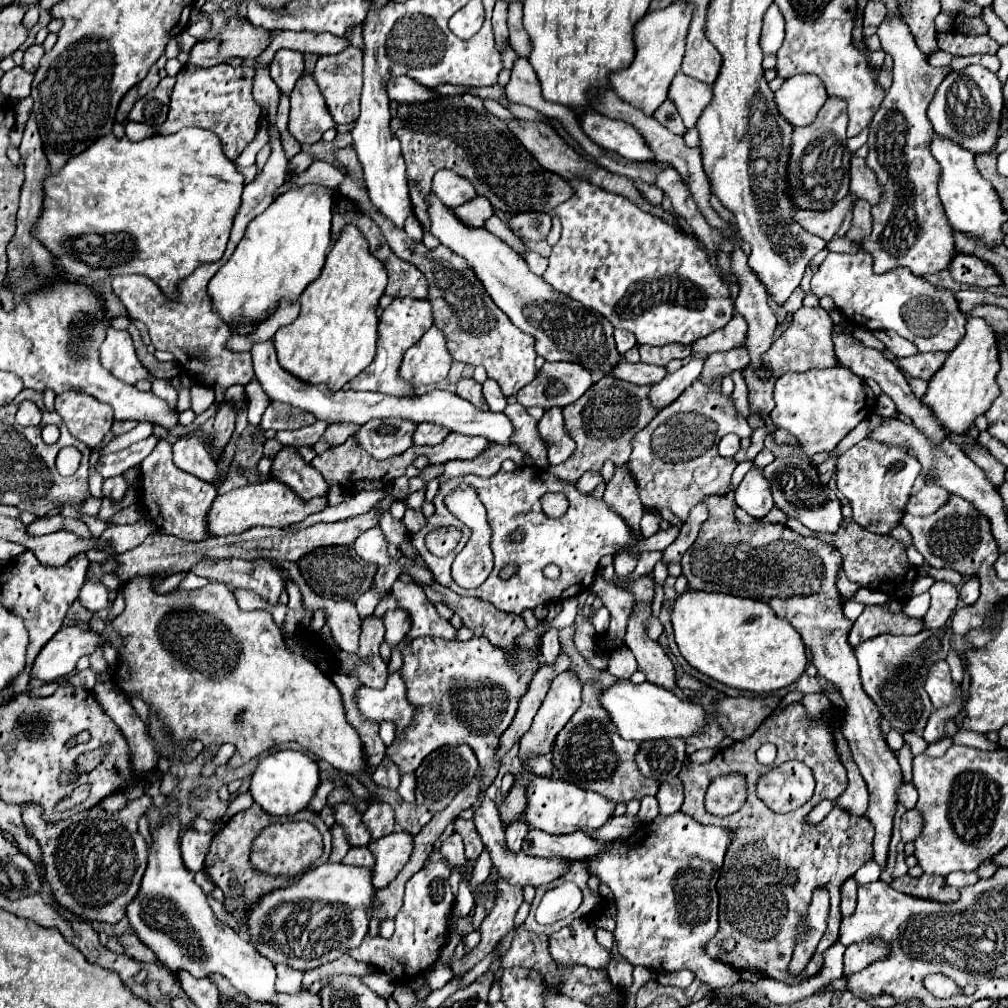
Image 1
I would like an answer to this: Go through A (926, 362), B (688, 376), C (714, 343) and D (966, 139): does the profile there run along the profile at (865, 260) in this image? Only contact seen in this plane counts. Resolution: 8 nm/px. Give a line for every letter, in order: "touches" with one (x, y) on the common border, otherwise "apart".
A: touches (933, 351)
B: apart
C: apart
D: apart

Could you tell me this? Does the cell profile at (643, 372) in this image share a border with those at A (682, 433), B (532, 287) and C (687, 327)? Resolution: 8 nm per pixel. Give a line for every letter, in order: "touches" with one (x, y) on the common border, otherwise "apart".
A: apart
B: touches (612, 364)
C: apart

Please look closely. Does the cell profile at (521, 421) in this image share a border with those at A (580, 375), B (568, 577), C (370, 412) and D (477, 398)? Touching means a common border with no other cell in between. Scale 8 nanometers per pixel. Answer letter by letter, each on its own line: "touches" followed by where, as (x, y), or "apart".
A: touches (522, 404)
B: touches (540, 466)
C: touches (513, 426)
D: apart

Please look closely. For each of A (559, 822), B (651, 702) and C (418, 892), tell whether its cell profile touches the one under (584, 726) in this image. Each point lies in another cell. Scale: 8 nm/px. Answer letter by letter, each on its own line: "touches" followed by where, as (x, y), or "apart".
A: touches (586, 789)
B: touches (613, 721)
C: apart

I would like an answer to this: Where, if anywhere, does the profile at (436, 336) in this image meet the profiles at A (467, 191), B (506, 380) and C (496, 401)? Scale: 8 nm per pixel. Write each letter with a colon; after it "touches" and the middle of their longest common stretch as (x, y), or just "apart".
A: apart
B: touches (445, 338)
C: apart

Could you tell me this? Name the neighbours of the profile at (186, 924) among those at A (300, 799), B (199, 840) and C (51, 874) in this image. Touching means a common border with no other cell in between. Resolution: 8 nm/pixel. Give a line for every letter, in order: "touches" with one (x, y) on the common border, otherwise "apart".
A: apart
B: touches (181, 857)
C: touches (140, 885)

